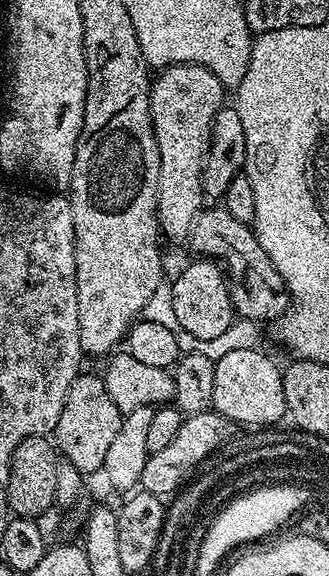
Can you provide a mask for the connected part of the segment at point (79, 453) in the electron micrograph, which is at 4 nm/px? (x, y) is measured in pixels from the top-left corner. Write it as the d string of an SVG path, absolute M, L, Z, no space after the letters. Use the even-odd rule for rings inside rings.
M81 374L70 382L62 414L58 414L54 443L59 455L69 464L73 464L81 474L99 473L106 462L106 453L110 450L110 441L118 435L118 426L122 426L123 415L114 406L104 385L103 375L87 376Z

